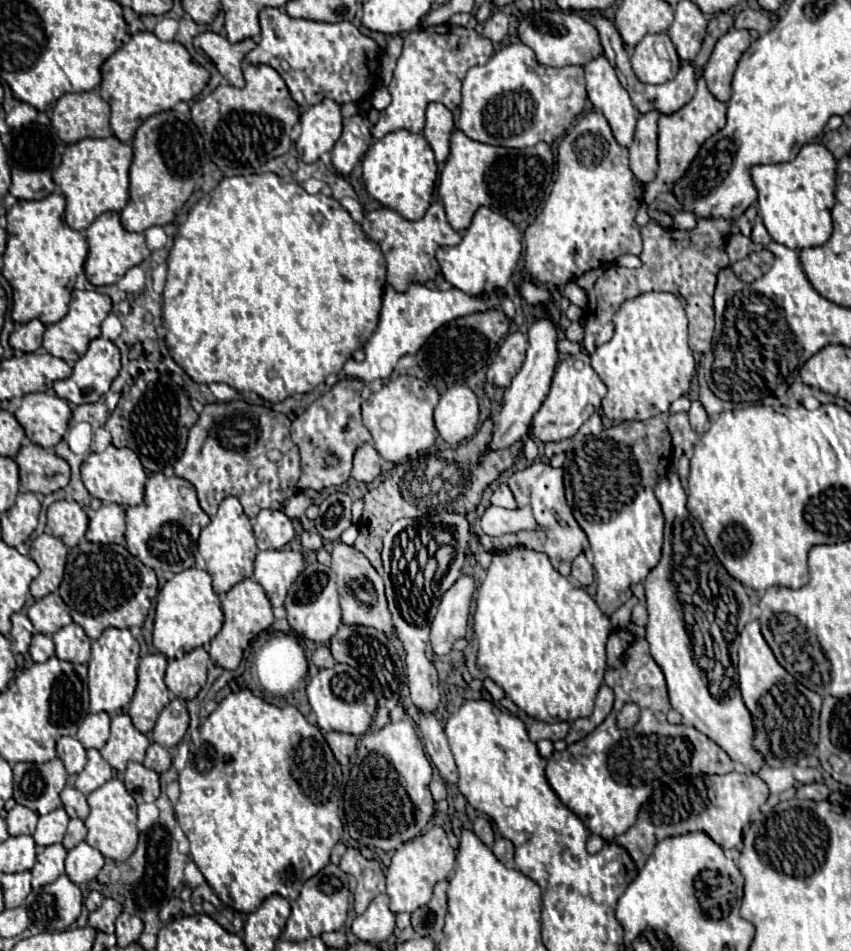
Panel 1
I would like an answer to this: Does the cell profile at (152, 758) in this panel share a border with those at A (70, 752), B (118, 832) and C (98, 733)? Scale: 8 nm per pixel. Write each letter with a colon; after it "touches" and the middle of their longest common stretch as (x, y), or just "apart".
A: apart
B: apart
C: apart

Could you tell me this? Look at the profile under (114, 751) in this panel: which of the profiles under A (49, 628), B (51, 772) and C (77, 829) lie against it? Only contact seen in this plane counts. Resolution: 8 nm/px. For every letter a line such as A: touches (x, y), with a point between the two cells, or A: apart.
A: apart
B: apart
C: apart

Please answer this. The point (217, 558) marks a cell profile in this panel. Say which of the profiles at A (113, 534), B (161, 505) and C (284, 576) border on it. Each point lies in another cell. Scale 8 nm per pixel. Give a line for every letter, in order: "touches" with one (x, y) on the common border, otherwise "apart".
A: apart
B: touches (198, 537)
C: touches (254, 562)

